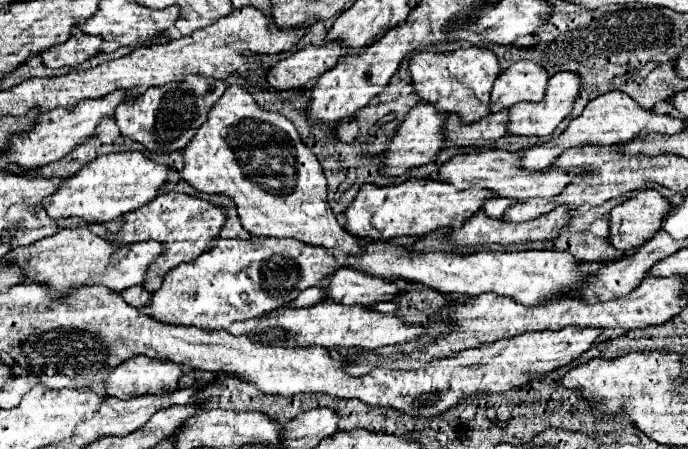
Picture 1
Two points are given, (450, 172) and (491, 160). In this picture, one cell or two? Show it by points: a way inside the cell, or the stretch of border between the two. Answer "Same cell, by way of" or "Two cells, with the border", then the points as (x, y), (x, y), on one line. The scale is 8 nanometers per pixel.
Same cell, by way of (471, 170)

